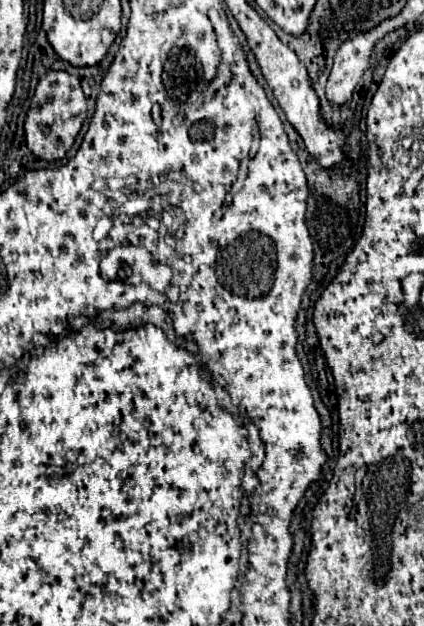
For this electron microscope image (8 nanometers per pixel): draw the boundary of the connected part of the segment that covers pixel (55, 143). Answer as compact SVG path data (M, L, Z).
M64 70L48 72L46 76L40 78L36 86L36 92L24 122L24 138L26 138L28 150L32 150L34 156L44 160L64 158L68 148L74 144L74 138L80 132L84 118L86 118L86 98L80 88L80 80L76 76L70 76Z

